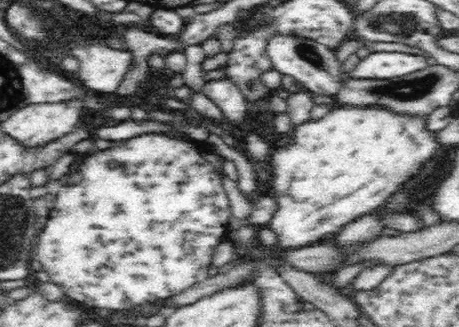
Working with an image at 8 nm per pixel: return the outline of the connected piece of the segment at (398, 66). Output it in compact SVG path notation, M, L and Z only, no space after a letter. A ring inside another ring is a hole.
M372 52L363 60L358 60L359 66L349 72L351 79L387 80L403 77L411 72L421 71L429 67L427 58L404 52Z

